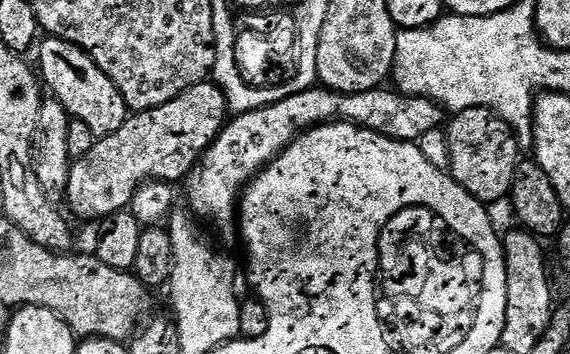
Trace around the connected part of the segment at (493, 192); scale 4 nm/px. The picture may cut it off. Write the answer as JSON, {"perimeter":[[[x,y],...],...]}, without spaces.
{"perimeter":[[[472,107],[466,111],[458,111],[452,116],[449,127],[447,123],[447,134],[451,145],[451,161],[448,170],[453,180],[465,191],[469,191],[476,199],[490,201],[489,199],[501,199],[510,194],[513,189],[513,182],[517,179],[519,164],[522,162],[519,136],[514,131],[508,120],[492,111],[489,107]]]}

